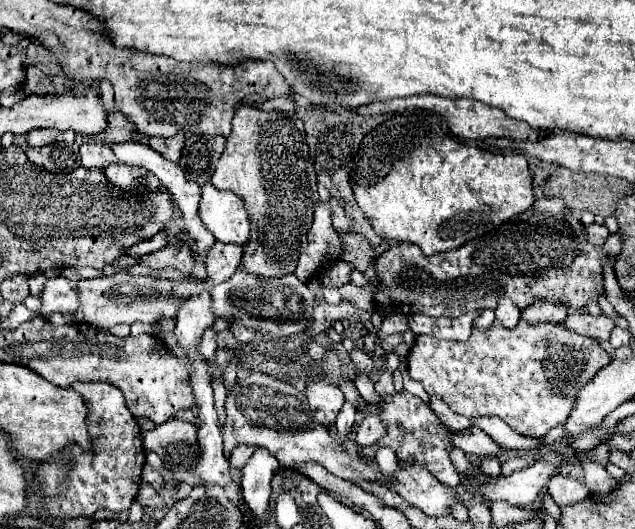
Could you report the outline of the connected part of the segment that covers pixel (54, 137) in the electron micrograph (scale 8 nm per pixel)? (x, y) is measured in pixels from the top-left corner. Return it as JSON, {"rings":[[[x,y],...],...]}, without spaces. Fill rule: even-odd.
{"rings":[[[36,128],[36,130],[28,132],[28,144],[30,146],[44,146],[50,142],[72,142],[74,136],[76,134],[72,130],[60,132],[56,128]]]}

